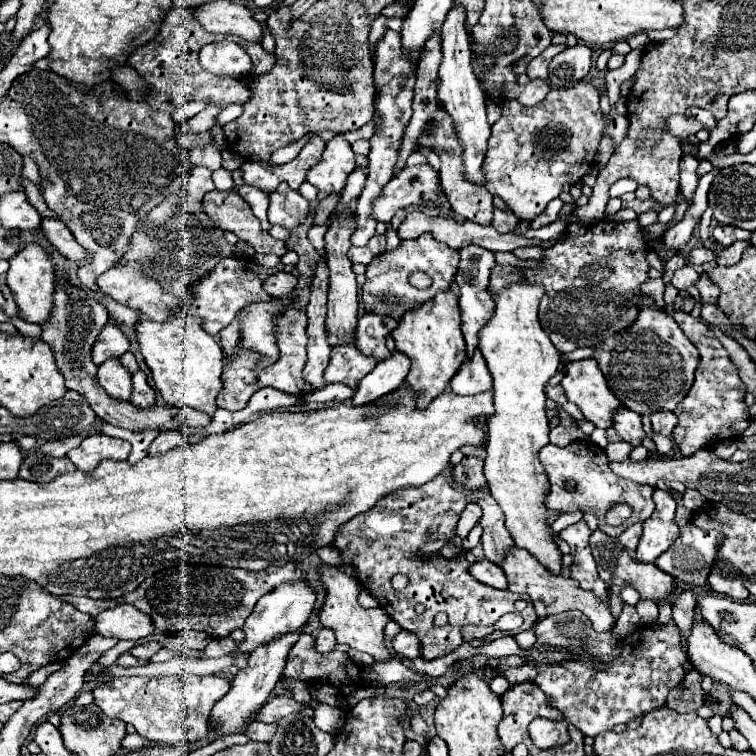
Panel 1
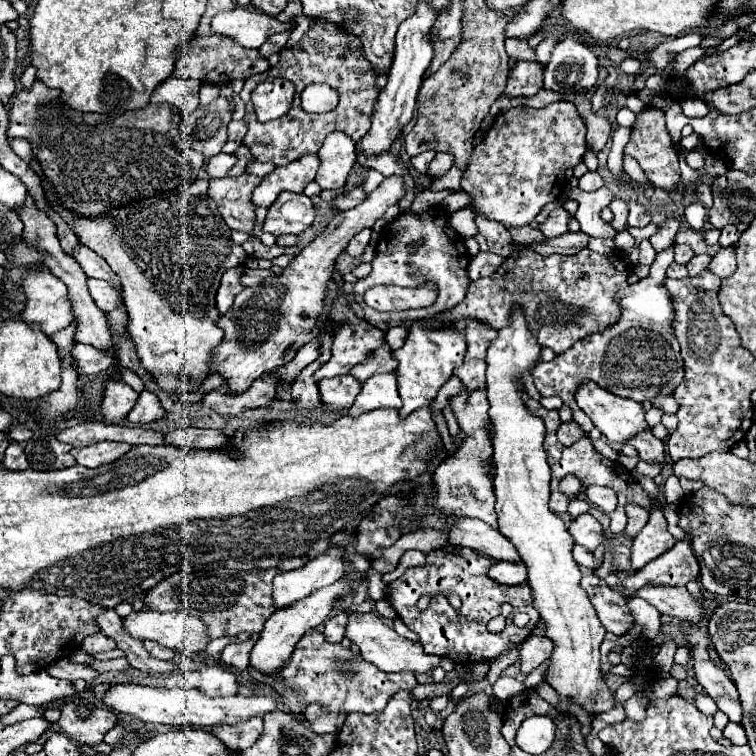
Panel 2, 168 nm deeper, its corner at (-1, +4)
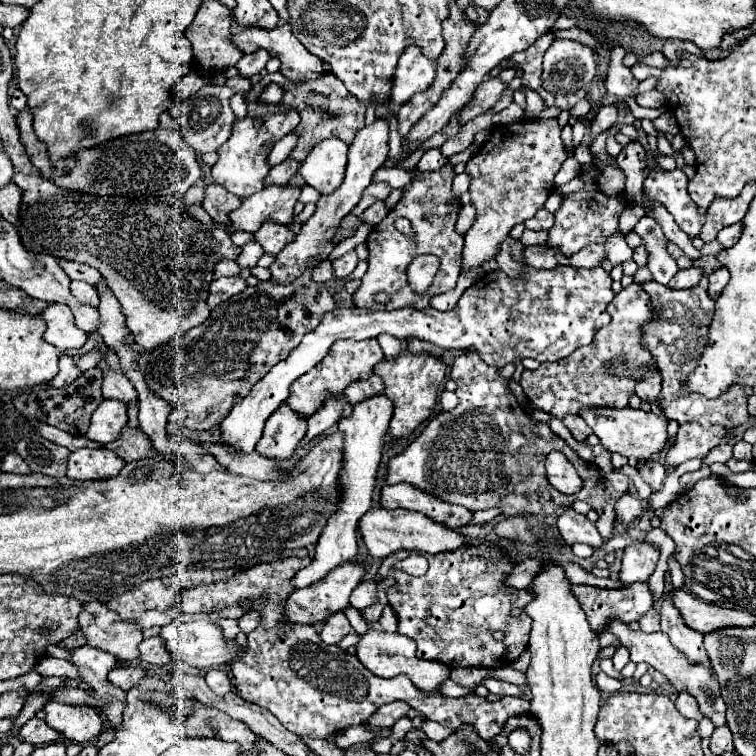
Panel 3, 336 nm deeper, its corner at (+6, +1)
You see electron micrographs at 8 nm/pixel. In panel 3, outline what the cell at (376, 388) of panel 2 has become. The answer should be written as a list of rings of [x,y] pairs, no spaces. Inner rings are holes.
[[[383,393],[367,397],[359,401],[353,407],[353,413],[345,419],[339,421],[339,431],[345,433],[345,459],[343,459],[343,469],[341,469],[341,481],[343,481],[343,501],[339,505],[339,511],[331,521],[327,521],[315,549],[315,557],[311,565],[303,567],[301,571],[295,573],[291,579],[291,585],[295,589],[309,587],[313,583],[319,583],[327,577],[329,571],[335,567],[353,561],[357,555],[357,523],[359,519],[371,509],[371,493],[375,487],[375,475],[377,467],[381,461],[381,451],[383,451],[383,435],[389,429],[389,421],[393,417],[393,401],[389,401]]]

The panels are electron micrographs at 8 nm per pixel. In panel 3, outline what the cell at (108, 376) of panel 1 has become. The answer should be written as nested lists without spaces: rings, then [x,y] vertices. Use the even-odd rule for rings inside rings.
[[[105,399],[93,413],[87,437],[107,445],[115,441],[121,433],[121,427],[127,423],[127,405],[123,401]]]

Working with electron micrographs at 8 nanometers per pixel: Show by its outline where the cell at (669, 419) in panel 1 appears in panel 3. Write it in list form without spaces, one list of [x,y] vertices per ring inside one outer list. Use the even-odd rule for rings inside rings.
[[[651,373],[651,375],[643,377],[643,379],[639,381],[639,385],[635,387],[635,393],[637,393],[643,401],[647,401],[647,403],[651,403],[651,401],[659,403],[659,393],[661,393],[661,377],[659,377],[657,373]]]

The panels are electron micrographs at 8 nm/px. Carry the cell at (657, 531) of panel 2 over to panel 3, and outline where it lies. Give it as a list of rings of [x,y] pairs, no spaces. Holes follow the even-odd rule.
[[[635,539],[623,551],[623,565],[621,565],[619,579],[625,585],[637,583],[637,581],[647,581],[651,577],[651,573],[655,571],[657,559],[659,559],[659,547],[657,545]]]

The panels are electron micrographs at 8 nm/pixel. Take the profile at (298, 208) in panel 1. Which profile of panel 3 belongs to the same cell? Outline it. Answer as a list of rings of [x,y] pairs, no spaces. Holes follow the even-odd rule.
[[[265,221],[253,237],[261,243],[265,253],[277,255],[287,243],[291,243],[295,239],[295,233],[289,229],[289,225],[281,225],[281,223],[275,223],[275,221]]]

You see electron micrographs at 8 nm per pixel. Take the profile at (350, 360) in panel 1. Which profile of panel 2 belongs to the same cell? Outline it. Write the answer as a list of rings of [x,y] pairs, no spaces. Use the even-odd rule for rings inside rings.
[[[338,376],[338,378],[328,378],[318,384],[322,404],[332,408],[332,410],[344,410],[354,404],[354,398],[360,394],[362,384],[354,380],[354,376]]]

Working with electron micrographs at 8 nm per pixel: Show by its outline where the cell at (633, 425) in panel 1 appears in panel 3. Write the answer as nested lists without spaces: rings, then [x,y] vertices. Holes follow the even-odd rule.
[[[641,461],[637,465],[641,477],[651,485],[653,491],[659,491],[661,485],[663,485],[663,479],[665,479],[665,467],[659,465],[657,461]]]

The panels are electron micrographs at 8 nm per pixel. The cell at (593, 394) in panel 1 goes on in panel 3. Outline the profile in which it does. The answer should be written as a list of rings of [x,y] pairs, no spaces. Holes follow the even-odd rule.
[[[585,407],[579,411],[579,417],[585,419],[585,423],[593,429],[593,433],[599,437],[601,445],[607,451],[617,451],[625,457],[635,457],[637,461],[651,459],[657,451],[665,447],[667,441],[667,417],[659,417],[655,413],[645,413],[643,409],[623,407],[623,409],[611,409],[611,407]]]

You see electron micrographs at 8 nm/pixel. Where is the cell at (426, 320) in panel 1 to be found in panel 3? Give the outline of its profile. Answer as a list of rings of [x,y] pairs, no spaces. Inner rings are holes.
[[[403,349],[397,359],[381,361],[379,365],[375,365],[373,373],[383,377],[385,395],[395,405],[393,419],[391,419],[391,425],[389,425],[389,433],[395,439],[399,439],[399,437],[409,435],[419,423],[423,423],[431,415],[439,387],[445,379],[445,373],[447,373],[447,365],[443,363],[441,357],[435,357],[431,353],[411,353],[409,349]]]

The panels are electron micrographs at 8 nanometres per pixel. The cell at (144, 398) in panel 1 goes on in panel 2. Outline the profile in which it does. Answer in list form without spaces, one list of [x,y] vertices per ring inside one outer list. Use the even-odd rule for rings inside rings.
[[[144,390],[140,394],[136,406],[128,414],[128,422],[132,422],[132,424],[154,424],[162,416],[164,416],[164,408],[160,406],[160,400],[156,398],[156,394],[152,394],[150,390]]]

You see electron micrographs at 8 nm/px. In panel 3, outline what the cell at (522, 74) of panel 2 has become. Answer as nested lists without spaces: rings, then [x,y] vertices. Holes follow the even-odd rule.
[[[493,77],[493,79],[483,81],[477,87],[471,103],[463,109],[463,123],[467,123],[467,121],[475,119],[477,115],[483,115],[483,111],[491,109],[499,101],[499,97],[505,89],[507,89],[507,85],[501,81],[501,77]]]

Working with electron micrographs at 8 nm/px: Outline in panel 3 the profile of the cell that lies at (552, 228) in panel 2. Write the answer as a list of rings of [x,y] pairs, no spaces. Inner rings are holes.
[[[525,229],[523,235],[521,235],[521,243],[523,245],[543,245],[547,241],[547,233],[549,231],[531,231],[531,229]]]

